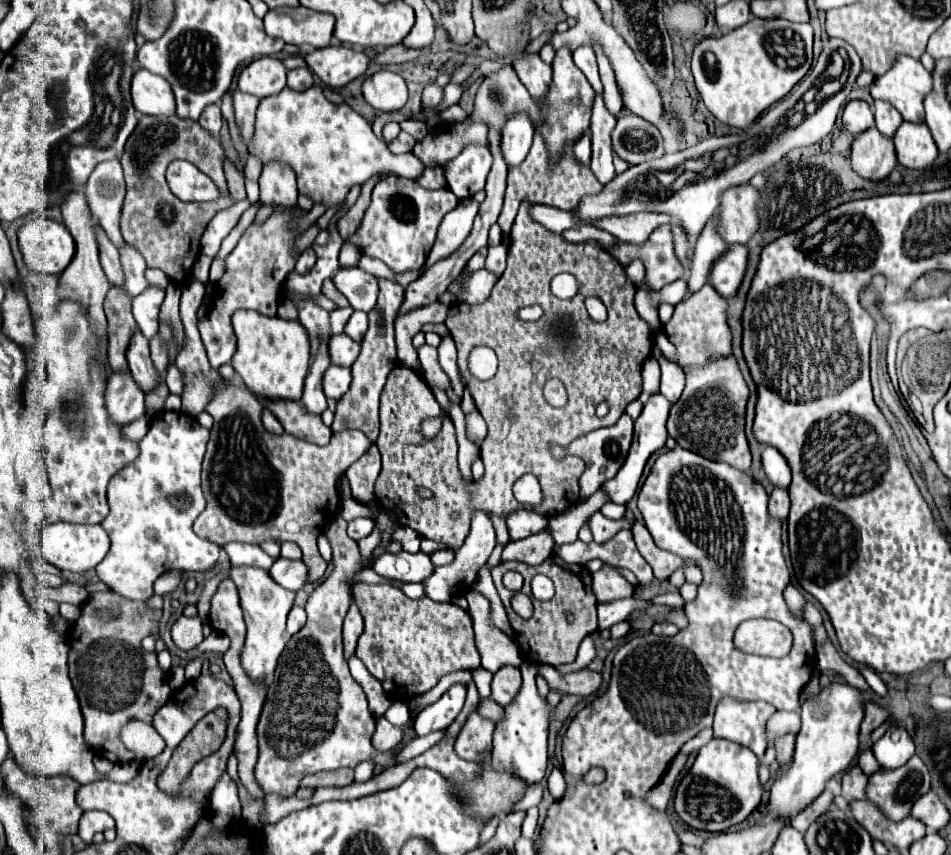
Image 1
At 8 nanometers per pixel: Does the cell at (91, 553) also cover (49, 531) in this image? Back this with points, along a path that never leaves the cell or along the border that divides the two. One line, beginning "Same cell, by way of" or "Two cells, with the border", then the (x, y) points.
Same cell, by way of (66, 552)

